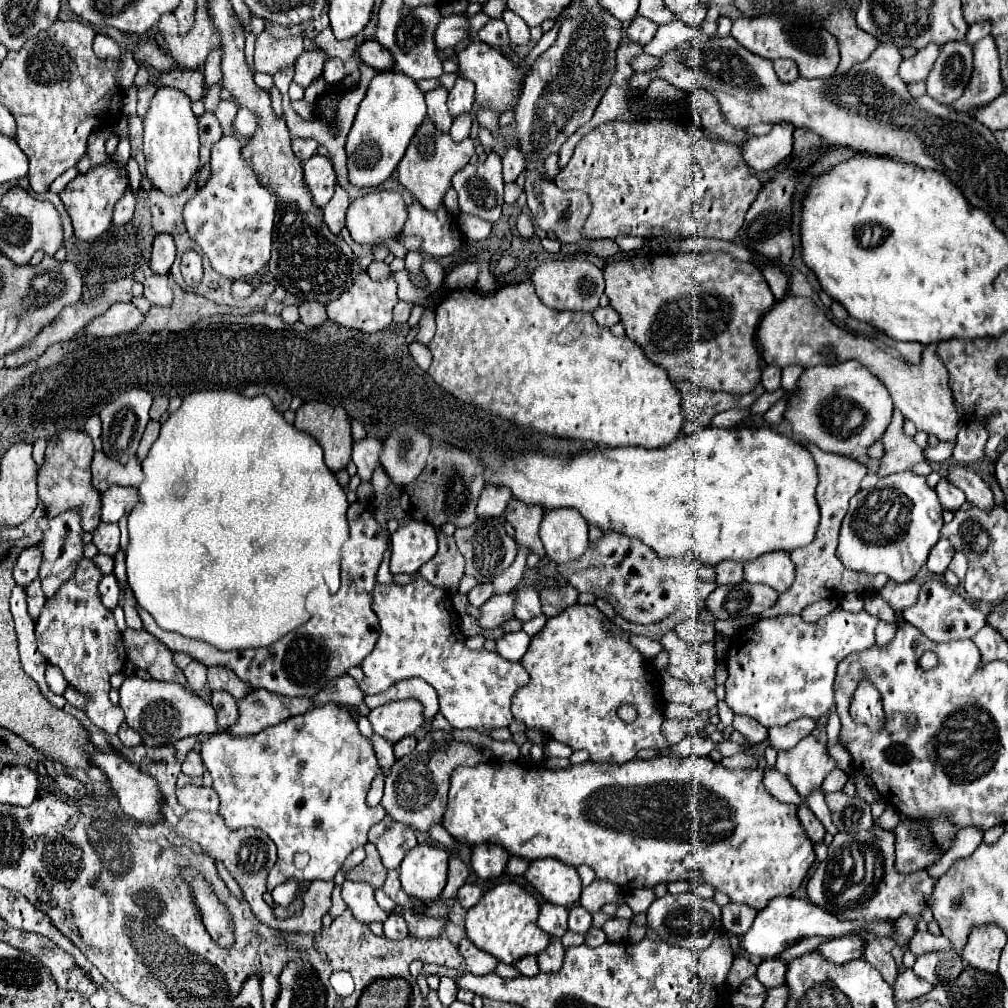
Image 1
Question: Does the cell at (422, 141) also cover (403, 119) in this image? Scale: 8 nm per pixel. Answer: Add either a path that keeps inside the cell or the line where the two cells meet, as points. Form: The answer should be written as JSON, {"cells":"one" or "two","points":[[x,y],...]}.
{"cells":"two","points":[[395,175],[398,163],[404,157],[412,137],[416,134],[416,129],[427,119]]}

